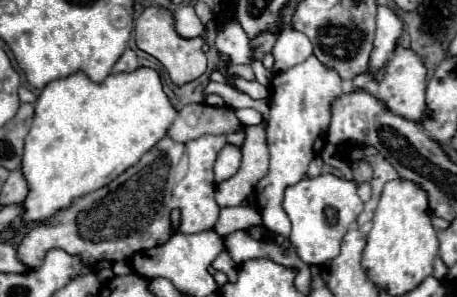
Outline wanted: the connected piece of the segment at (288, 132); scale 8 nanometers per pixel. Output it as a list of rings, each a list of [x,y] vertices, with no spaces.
[[[315,55],[291,67],[289,71],[275,73],[269,85],[269,123],[267,123],[267,147],[271,153],[269,173],[257,183],[255,189],[255,207],[261,213],[261,227],[269,233],[277,233],[285,237],[285,245],[289,243],[291,223],[281,207],[281,199],[285,187],[299,183],[305,177],[307,165],[313,157],[317,157],[327,143],[327,127],[329,127],[329,105],[341,95],[341,77],[337,71],[329,71]]]

